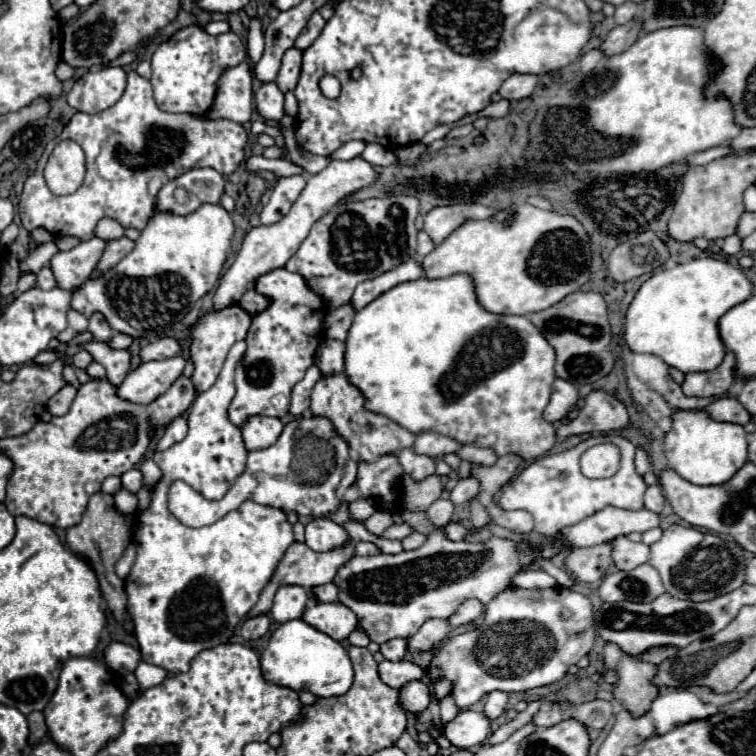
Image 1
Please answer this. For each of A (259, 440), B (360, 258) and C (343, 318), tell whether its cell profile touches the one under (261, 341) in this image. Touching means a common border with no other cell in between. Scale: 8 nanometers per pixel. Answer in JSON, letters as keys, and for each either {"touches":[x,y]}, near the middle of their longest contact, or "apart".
{"A":{"touches":[259,414]},"B":{"touches":[307,285]},"C":{"touches":[322,323]}}

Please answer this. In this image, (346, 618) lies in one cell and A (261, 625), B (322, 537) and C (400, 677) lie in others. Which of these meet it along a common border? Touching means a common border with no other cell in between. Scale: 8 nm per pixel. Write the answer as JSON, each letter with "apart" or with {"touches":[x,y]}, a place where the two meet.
{"A":"apart","B":"apart","C":"apart"}

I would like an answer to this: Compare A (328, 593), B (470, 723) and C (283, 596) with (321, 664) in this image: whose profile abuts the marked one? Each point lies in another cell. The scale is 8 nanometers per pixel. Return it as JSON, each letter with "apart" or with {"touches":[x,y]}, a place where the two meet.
{"A":"apart","B":"apart","C":{"touches":[290,620]}}

